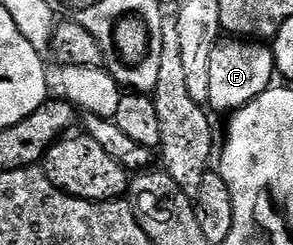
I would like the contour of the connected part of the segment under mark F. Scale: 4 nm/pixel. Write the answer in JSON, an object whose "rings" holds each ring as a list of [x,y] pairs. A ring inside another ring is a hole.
{"rings":[[[221,39],[216,42],[214,51],[210,51],[210,95],[207,104],[223,115],[231,114],[268,90],[273,84],[272,77],[276,76],[276,60],[267,44],[256,39]]]}

